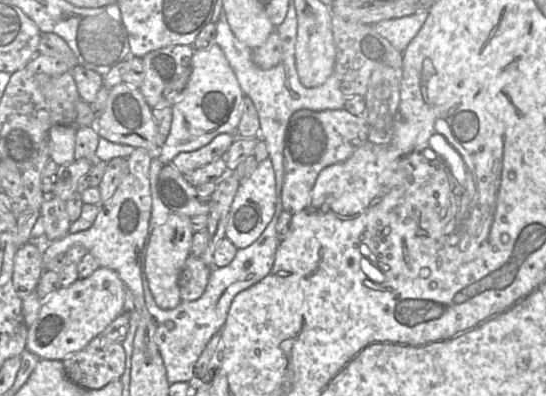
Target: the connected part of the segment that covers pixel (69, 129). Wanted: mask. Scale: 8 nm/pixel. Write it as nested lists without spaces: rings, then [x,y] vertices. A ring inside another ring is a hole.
[[[53,124],[47,132],[50,160],[58,166],[71,164],[75,160],[76,128],[74,125]]]

